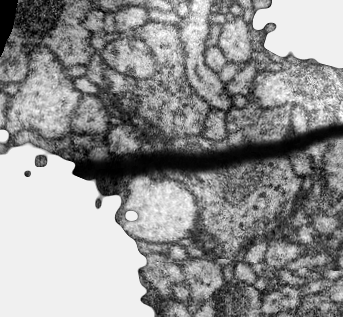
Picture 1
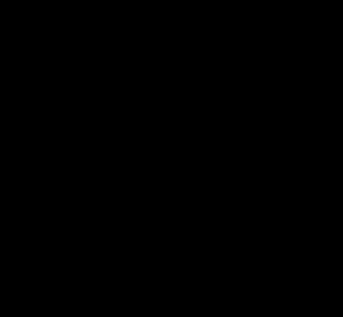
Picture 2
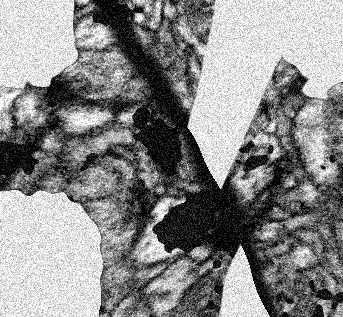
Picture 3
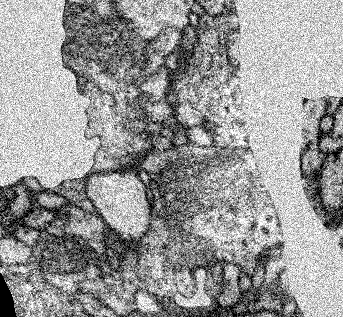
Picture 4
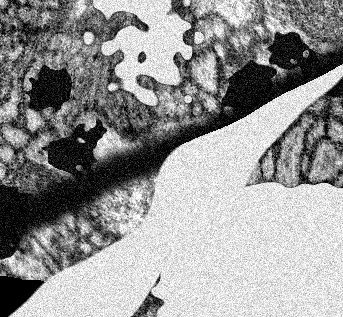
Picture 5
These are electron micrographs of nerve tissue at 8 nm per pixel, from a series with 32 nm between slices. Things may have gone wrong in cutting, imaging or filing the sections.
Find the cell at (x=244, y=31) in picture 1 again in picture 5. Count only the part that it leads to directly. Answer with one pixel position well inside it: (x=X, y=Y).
(x=327, y=160)

